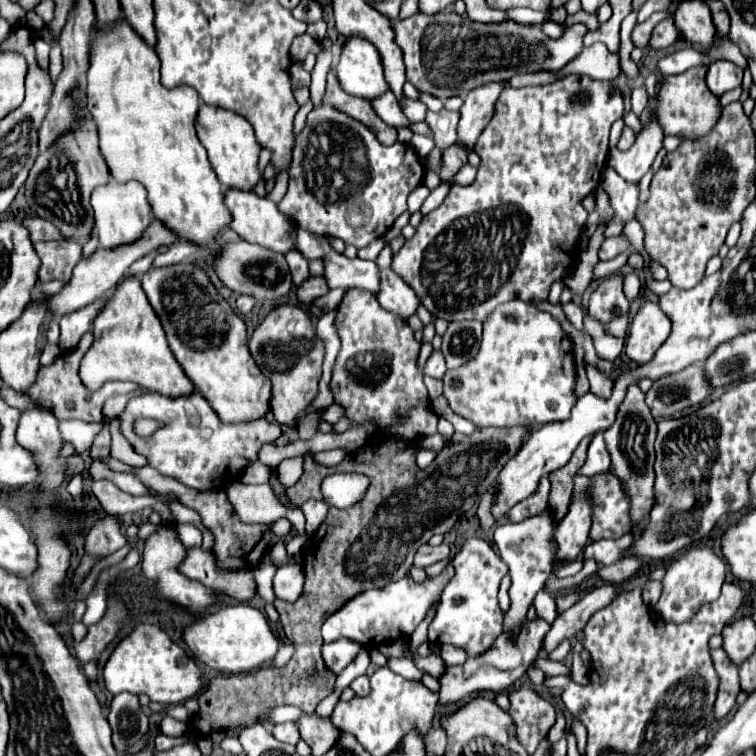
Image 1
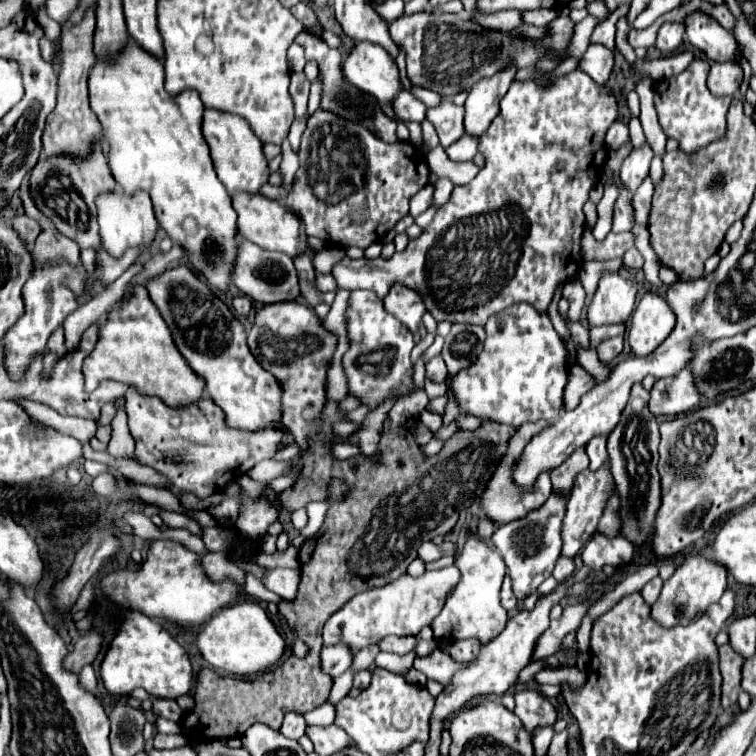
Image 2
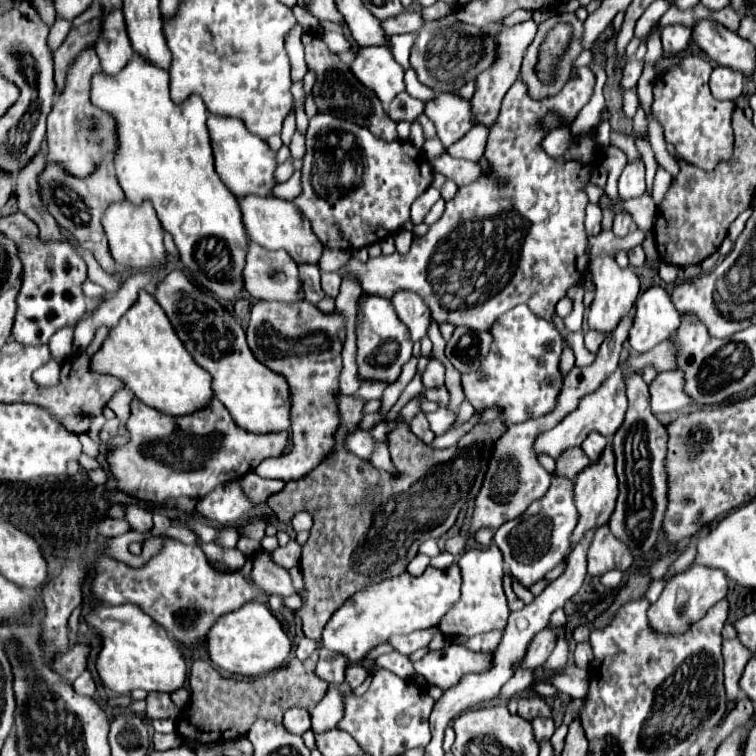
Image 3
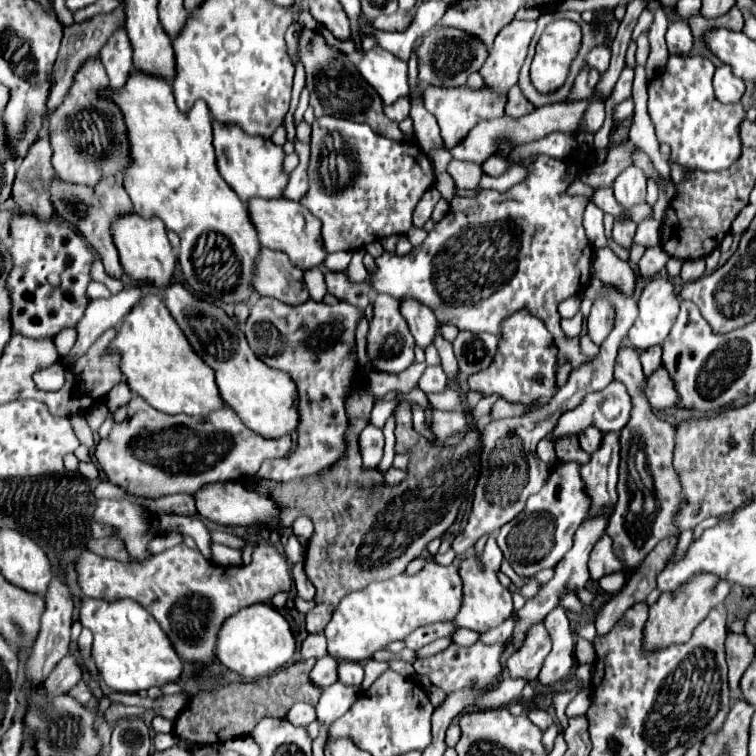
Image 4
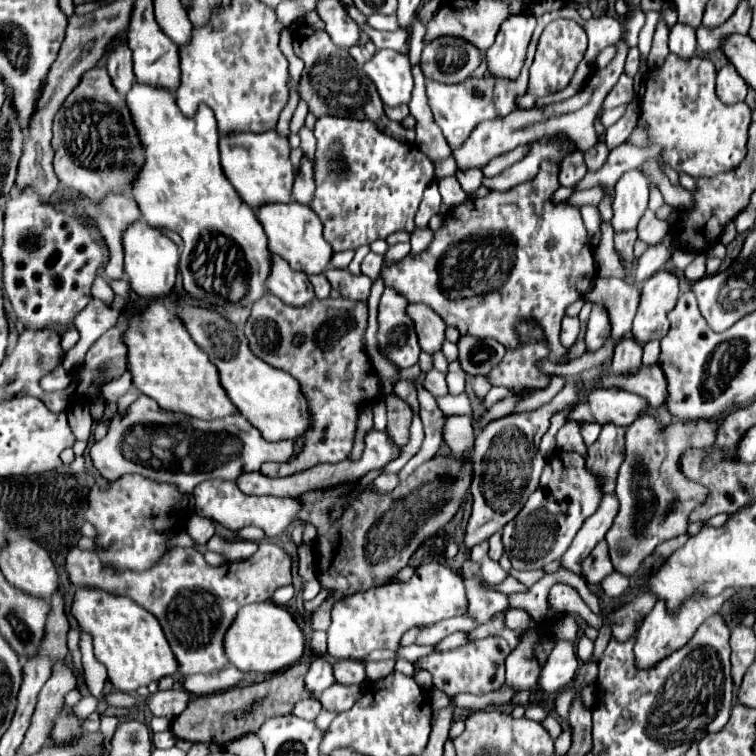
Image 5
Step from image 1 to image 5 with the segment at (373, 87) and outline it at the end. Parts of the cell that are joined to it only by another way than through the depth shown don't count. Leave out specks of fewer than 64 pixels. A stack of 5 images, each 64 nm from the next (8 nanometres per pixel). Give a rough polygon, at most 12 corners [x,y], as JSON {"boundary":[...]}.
{"boundary":[[378,50],[364,70],[386,106],[410,102],[408,56]]}

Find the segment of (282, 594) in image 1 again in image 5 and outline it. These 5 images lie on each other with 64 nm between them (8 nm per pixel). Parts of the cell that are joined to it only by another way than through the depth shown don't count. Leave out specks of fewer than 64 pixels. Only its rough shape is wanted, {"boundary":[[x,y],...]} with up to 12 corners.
{"boundary":[[272,542],[210,566],[172,548],[140,574],[72,548],[74,586],[152,612],[182,674],[228,666],[236,612],[292,584]]}

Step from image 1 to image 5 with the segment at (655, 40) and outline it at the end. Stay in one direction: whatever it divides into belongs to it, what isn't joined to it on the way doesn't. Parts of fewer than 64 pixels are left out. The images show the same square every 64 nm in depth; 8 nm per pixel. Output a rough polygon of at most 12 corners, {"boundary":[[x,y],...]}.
{"boundary":[[692,26],[670,28],[670,52],[692,58],[696,34]]}

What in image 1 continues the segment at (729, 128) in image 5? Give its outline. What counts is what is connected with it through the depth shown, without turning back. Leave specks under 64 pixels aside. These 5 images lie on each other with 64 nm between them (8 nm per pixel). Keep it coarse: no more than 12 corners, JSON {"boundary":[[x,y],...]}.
{"boundary":[[706,68],[664,76],[664,134],[698,136],[720,118]]}

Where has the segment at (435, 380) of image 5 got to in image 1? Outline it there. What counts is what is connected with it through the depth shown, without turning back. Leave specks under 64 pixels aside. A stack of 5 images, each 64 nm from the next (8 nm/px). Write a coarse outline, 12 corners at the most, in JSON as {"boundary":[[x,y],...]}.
{"boundary":[[434,350],[424,366],[424,374],[442,380],[446,362],[440,350]]}

